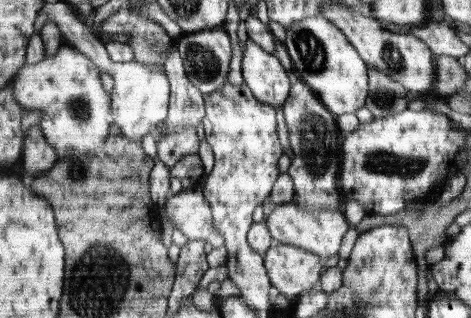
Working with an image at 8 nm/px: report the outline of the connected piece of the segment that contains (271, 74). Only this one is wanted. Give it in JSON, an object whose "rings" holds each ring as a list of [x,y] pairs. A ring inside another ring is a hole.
{"rings":[[[247,38],[242,54],[242,69],[243,82],[251,88],[257,99],[271,104],[277,110],[285,105],[291,80],[279,58]]]}

